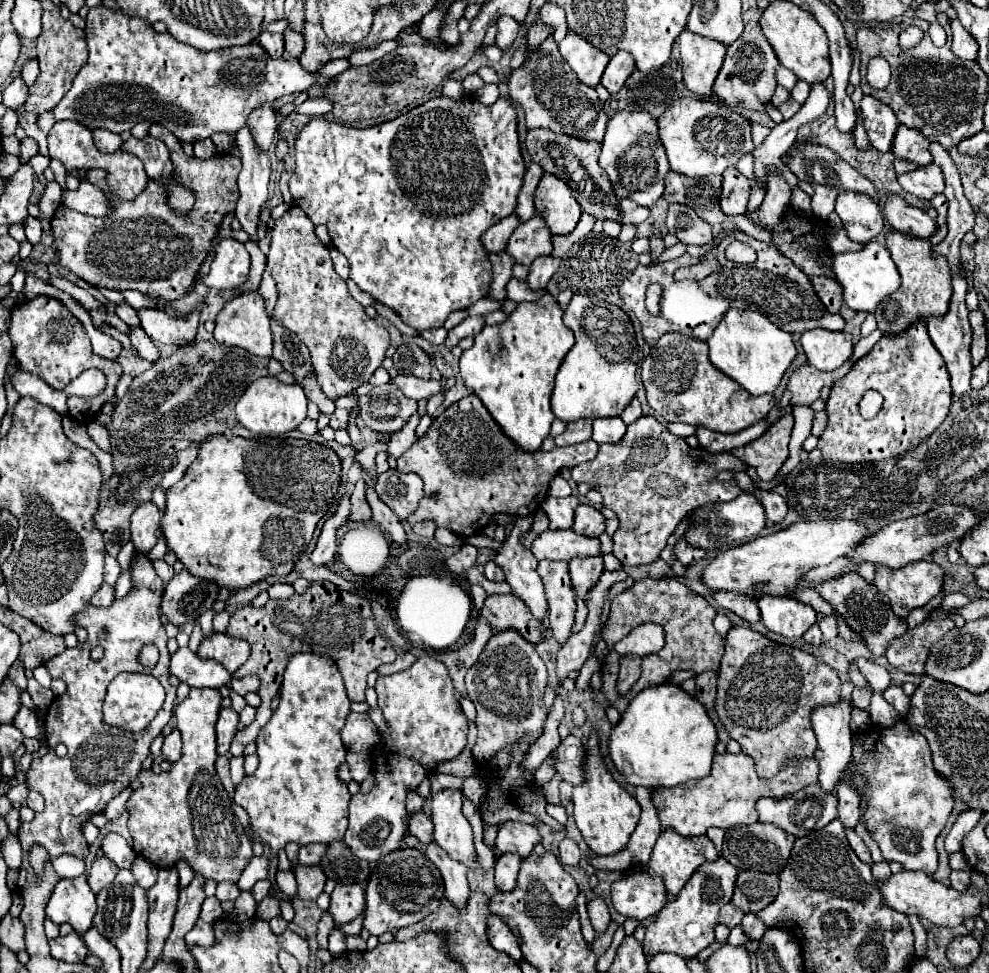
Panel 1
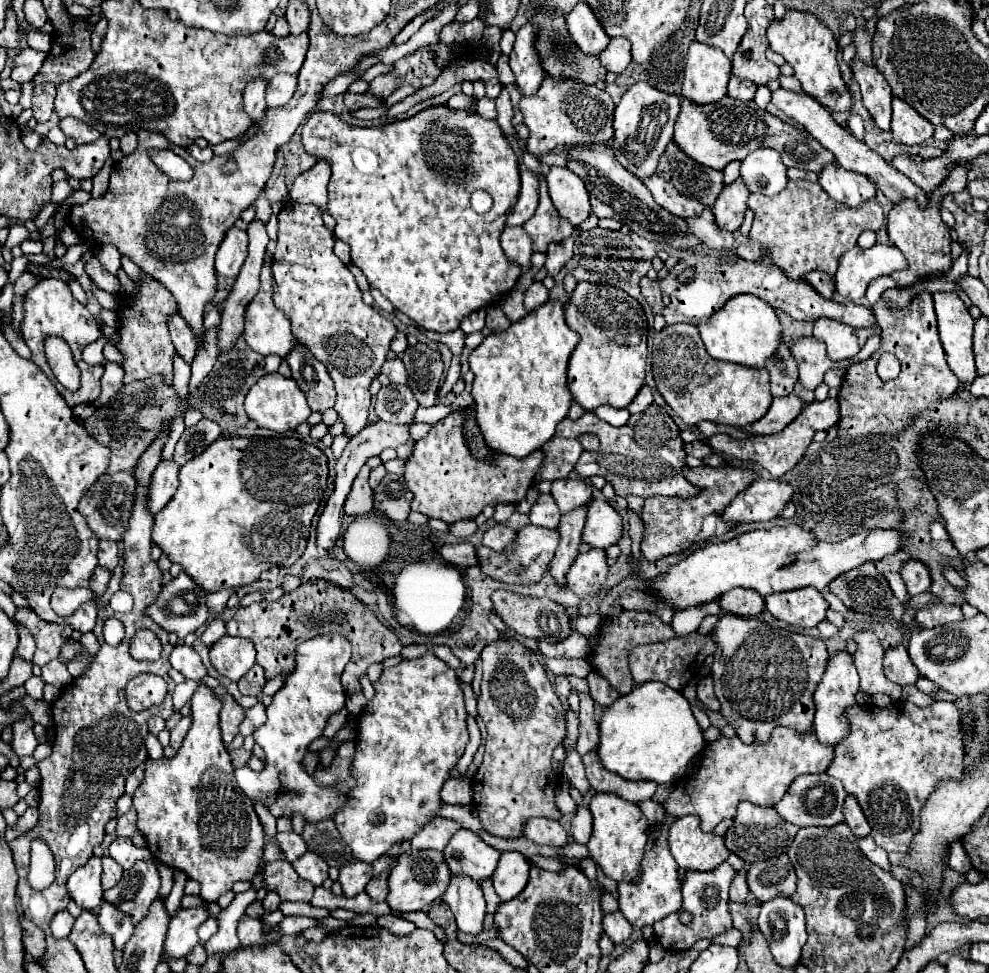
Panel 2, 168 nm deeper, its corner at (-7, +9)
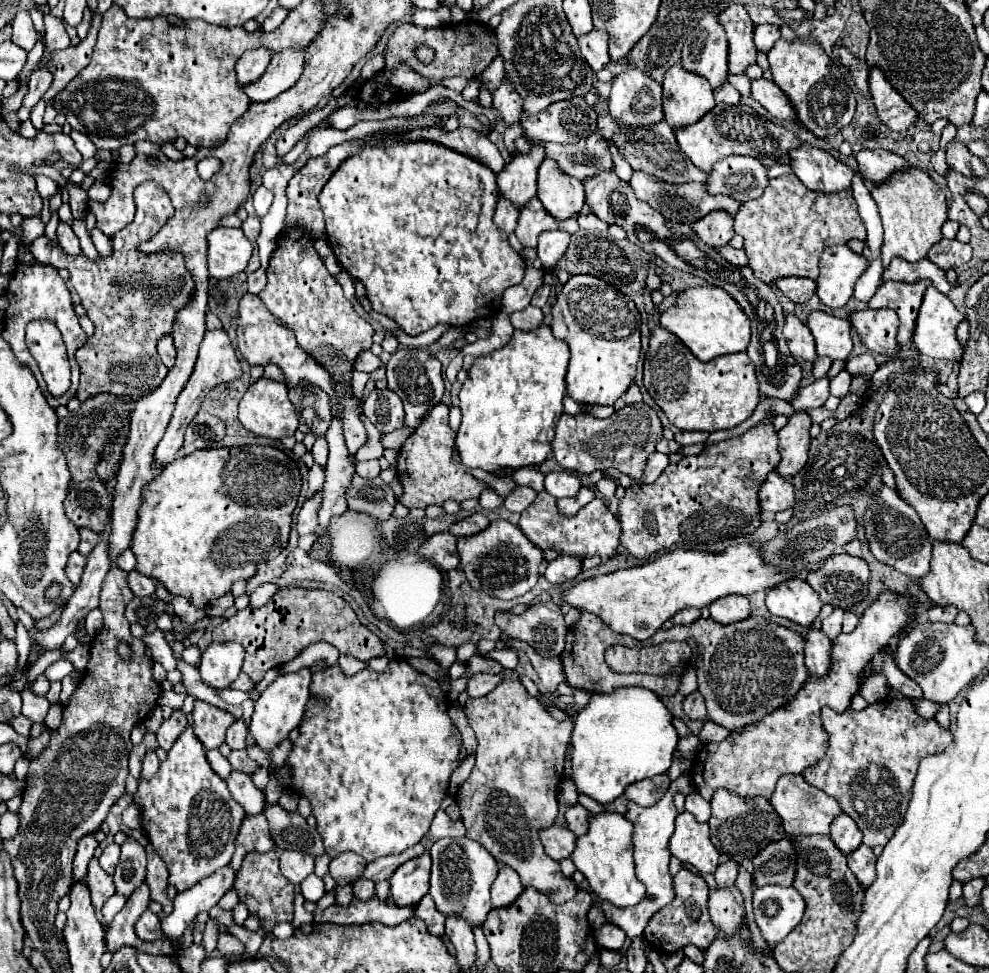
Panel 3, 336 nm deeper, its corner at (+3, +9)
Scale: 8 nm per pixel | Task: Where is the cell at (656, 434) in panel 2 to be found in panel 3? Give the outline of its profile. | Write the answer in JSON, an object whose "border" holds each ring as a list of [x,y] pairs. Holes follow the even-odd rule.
{"border":[[[640,402],[622,410],[616,410],[610,418],[598,420],[590,414],[568,416],[562,414],[556,424],[556,436],[552,440],[552,454],[556,462],[574,474],[592,474],[596,468],[616,468],[632,480],[640,480],[648,462],[648,456],[656,452],[656,442],[662,440],[662,422],[656,412]]]}

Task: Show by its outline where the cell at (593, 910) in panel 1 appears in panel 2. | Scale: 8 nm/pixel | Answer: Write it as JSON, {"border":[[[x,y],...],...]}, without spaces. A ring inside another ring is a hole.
{"border":[[[614,912],[604,916],[604,934],[614,942],[614,944],[622,944],[624,940],[630,938],[632,934],[632,924],[628,924],[628,920],[624,918],[624,914]]]}

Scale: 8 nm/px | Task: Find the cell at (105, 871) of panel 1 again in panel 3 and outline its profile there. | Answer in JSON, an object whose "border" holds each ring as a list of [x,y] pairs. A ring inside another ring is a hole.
{"border":[[[94,856],[88,864],[88,874],[86,874],[86,886],[92,894],[92,904],[96,910],[102,908],[102,902],[106,898],[110,898],[114,894],[114,882],[112,882],[112,876],[106,874],[100,864],[98,864],[98,858]]]}

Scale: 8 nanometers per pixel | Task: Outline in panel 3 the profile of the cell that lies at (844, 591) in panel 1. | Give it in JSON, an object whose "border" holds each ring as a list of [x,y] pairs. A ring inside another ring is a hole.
{"border":[[[834,554],[814,574],[808,574],[806,582],[820,596],[822,604],[850,610],[868,596],[870,570],[862,558]]]}

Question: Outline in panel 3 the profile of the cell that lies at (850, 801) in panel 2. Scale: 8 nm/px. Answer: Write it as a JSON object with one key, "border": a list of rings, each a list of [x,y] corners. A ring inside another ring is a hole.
{"border":[[[840,814],[832,822],[830,838],[842,850],[842,854],[848,854],[850,850],[856,850],[862,844],[862,832],[858,830],[856,822],[852,822],[852,818],[846,814]]]}

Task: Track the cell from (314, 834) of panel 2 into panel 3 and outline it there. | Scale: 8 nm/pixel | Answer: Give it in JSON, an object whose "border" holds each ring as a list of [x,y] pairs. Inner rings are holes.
{"border":[[[278,804],[266,806],[264,814],[270,822],[270,834],[280,850],[298,850],[310,856],[322,856],[324,844],[316,828],[308,826],[298,812],[286,812]]]}

